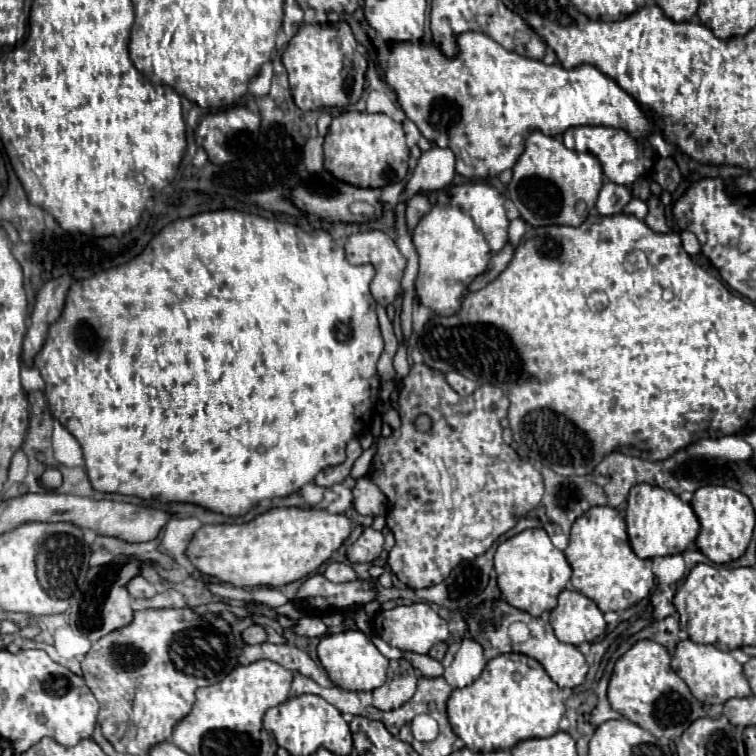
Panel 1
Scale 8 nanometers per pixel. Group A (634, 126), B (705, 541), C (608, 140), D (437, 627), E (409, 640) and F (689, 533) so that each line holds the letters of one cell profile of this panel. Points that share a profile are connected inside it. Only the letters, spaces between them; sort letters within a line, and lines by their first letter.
A
B
C
D E
F

